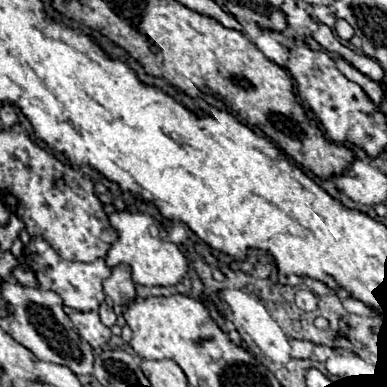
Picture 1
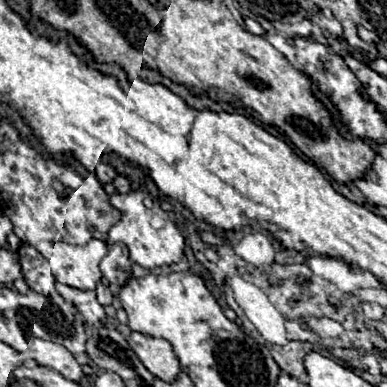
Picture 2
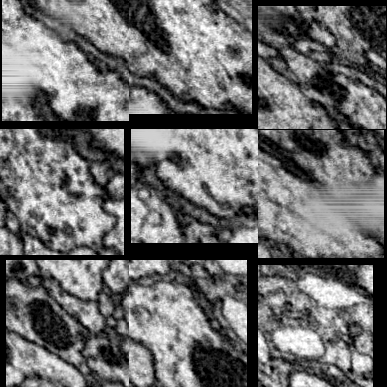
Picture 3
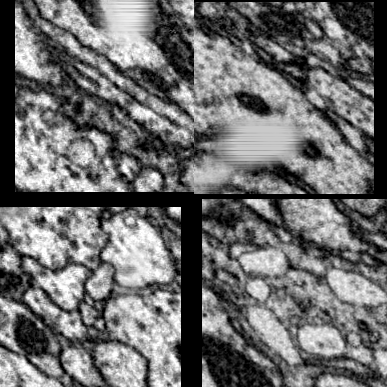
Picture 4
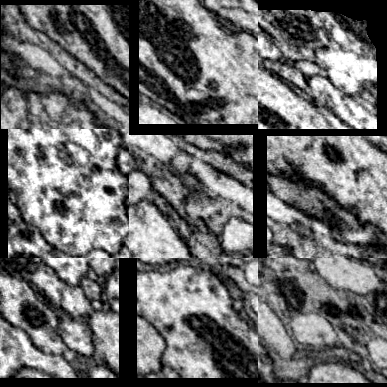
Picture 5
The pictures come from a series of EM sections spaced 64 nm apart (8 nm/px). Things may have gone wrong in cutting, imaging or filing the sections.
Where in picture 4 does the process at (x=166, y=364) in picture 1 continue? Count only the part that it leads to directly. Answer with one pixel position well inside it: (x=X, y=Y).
(x=124, y=369)

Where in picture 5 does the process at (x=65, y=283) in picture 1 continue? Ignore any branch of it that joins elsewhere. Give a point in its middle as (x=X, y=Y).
(x=70, y=264)

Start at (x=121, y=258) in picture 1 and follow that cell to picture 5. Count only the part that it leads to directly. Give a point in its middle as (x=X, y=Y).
(x=150, y=246)

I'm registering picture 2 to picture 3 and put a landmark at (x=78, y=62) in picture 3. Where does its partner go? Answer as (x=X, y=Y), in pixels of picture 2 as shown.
(x=73, y=81)

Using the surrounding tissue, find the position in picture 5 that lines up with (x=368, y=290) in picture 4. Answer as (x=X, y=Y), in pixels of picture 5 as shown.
(x=359, y=280)

